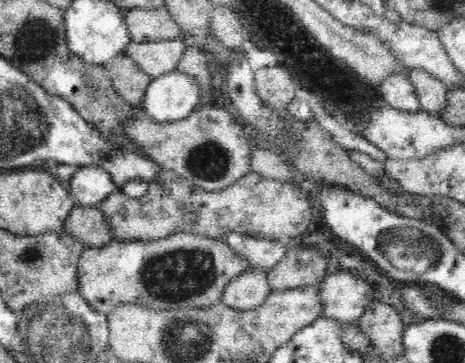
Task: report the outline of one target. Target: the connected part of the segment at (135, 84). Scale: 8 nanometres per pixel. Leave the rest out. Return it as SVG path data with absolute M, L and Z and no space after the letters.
M125 53L106 62L103 68L108 72L114 90L128 104L141 110L146 87L153 78L139 70L136 62Z

